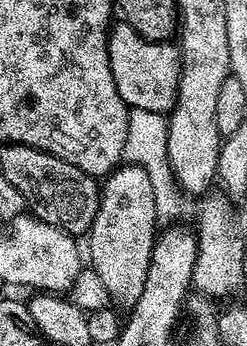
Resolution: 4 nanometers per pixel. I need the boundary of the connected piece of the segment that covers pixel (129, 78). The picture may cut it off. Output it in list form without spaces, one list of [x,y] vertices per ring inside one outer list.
[[[116,23],[108,30],[108,54],[114,87],[118,87],[118,95],[129,109],[171,113],[180,78],[180,50],[172,41],[151,41],[138,35],[134,27]]]

